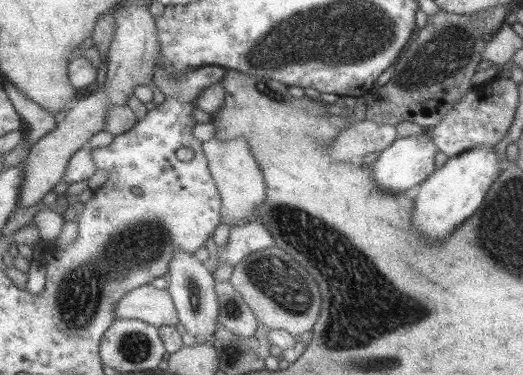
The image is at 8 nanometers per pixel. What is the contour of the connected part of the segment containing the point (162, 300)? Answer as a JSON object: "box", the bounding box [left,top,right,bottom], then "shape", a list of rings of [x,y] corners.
{"box":[114,284,178,327],"shape":[[[152,284],[139,286],[130,293],[124,294],[114,310],[118,318],[138,318],[154,327],[175,327],[178,312],[174,300],[167,289],[154,287]]]}

